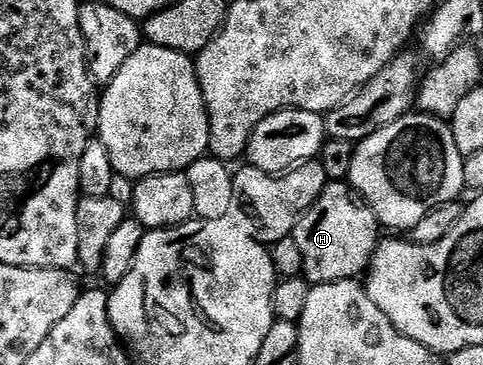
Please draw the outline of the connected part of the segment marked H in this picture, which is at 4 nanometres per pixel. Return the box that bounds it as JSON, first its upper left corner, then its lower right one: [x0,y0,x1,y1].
[291,184,379,286]

